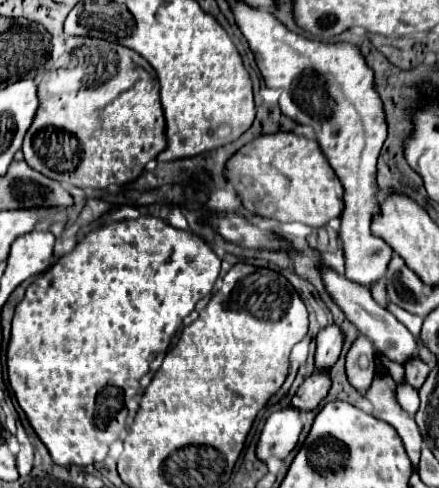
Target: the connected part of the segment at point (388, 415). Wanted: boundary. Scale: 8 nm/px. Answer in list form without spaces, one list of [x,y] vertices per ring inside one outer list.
[[[391,375],[375,377],[369,391],[367,391],[367,399],[375,407],[375,417],[387,421],[389,425],[393,425],[397,429],[399,437],[403,439],[403,445],[405,445],[409,459],[413,461],[413,465],[417,465],[419,451],[421,451],[421,433],[417,429],[417,423],[397,403],[395,381],[391,379]]]

